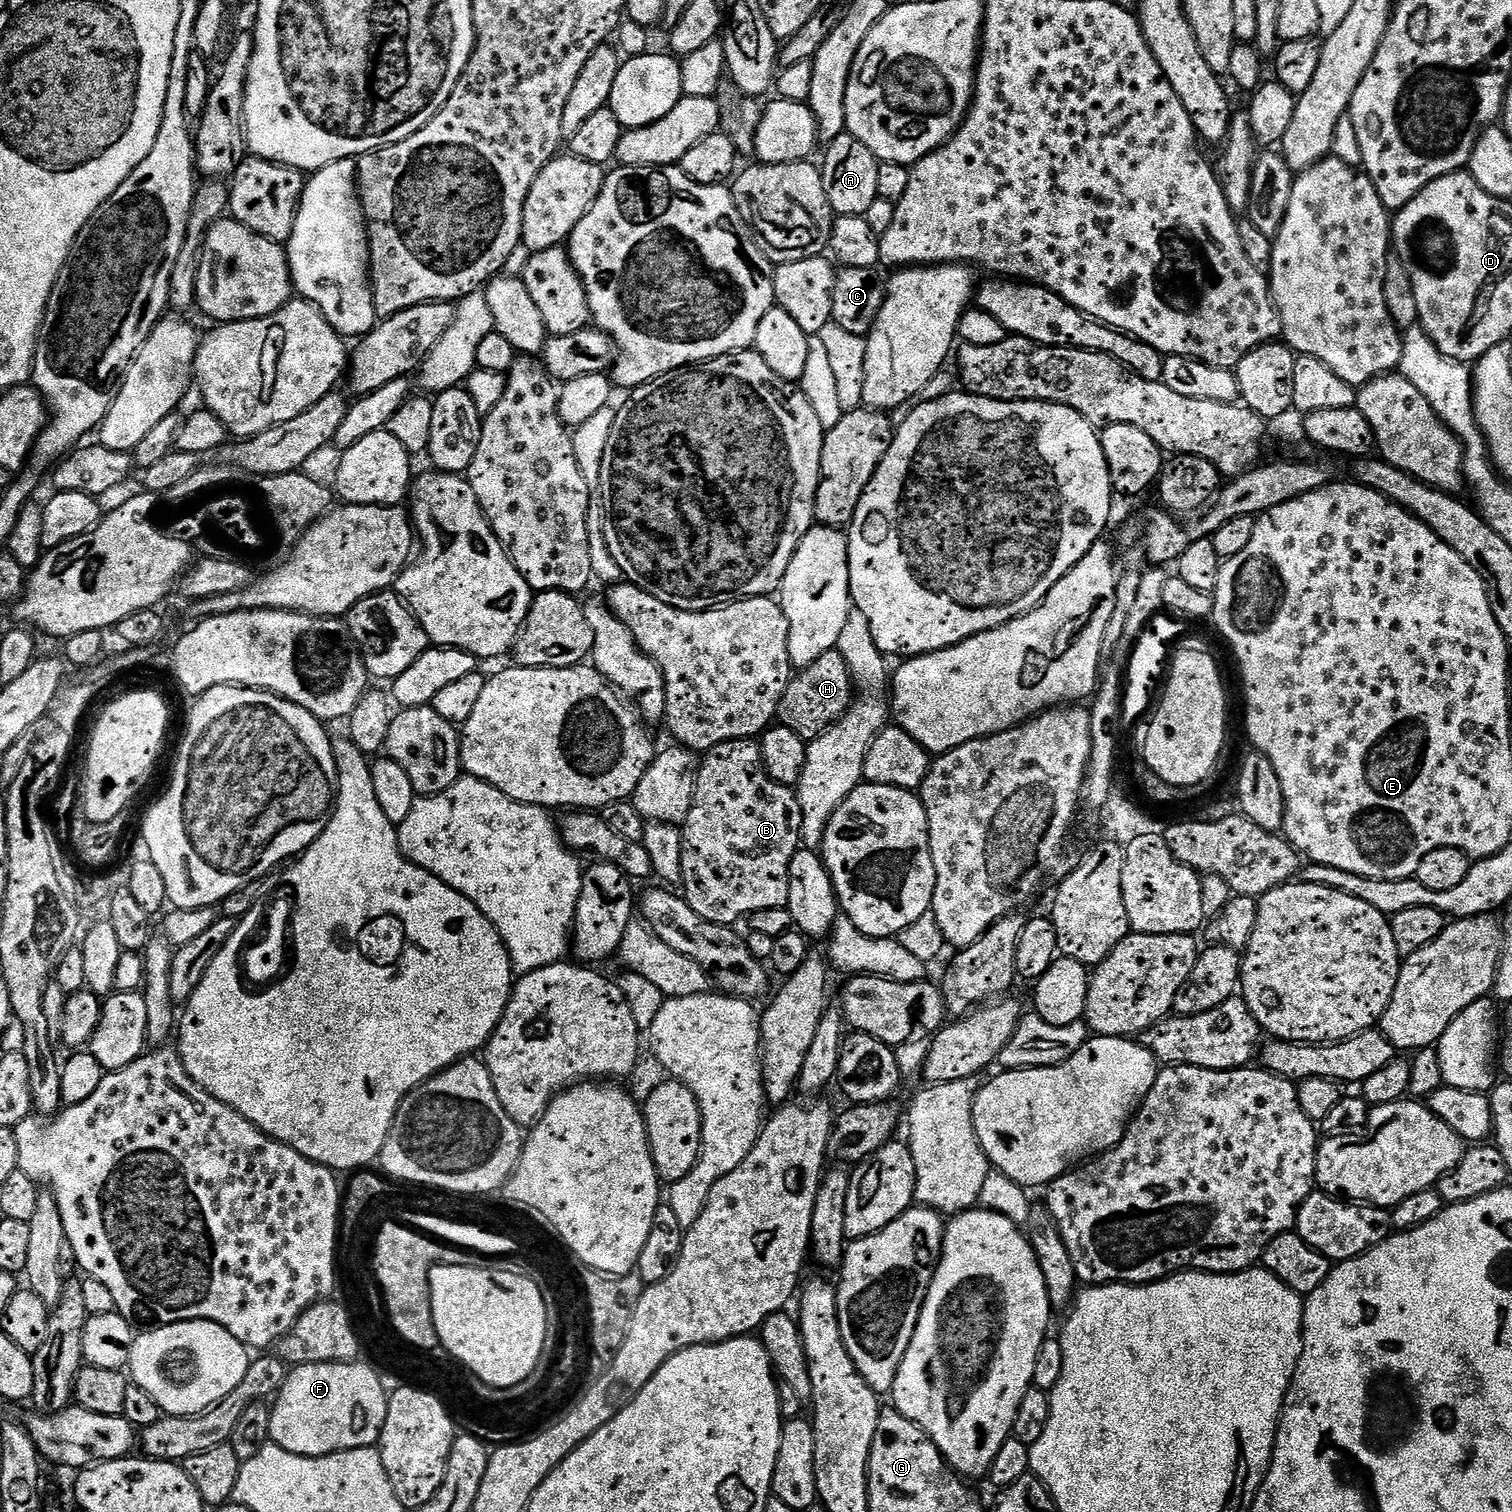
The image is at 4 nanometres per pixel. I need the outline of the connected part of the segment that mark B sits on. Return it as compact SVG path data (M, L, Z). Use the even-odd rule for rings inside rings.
M755 739L731 740L714 746L709 752L703 753L700 760L700 773L696 779L694 790L694 802L690 806L690 814L682 826L684 841L682 842L682 895L684 900L694 910L694 914L702 914L706 922L736 926L747 921L758 910L774 910L775 908L788 907L788 895L790 894L790 862L794 854L801 851L802 837L802 806L798 802L795 791L789 785L779 784L770 778L770 774L764 768L764 759L760 753L759 743Z

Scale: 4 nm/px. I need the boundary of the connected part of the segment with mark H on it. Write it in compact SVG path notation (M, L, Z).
M838 651L827 652L818 658L818 662L810 662L810 666L799 669L786 686L786 694L782 694L782 702L778 702L776 720L779 727L794 730L806 742L816 740L830 725L843 718L852 706L854 685L852 675Z

